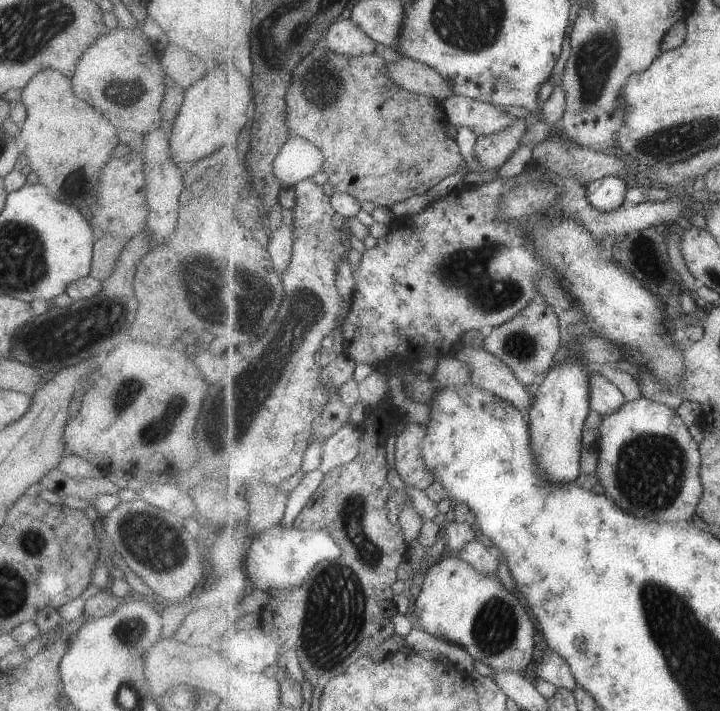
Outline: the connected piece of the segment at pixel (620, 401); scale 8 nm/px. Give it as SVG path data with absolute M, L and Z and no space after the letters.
M599 367L594 371L592 384L592 410L598 410L603 415L612 414L612 412L620 410L620 408L624 407L624 404L628 402L628 398L624 396L624 392L622 392L614 382L611 382L603 376Z

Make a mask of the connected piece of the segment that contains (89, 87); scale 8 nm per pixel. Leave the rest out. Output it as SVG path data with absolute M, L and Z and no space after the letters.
M137 23L134 30L107 29L84 52L71 80L74 94L107 118L114 128L144 135L164 124L161 104L167 85L160 50L142 32L141 26Z

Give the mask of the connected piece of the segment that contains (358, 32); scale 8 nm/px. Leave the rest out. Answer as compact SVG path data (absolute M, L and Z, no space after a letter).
M353 18L351 20L340 19L327 30L325 48L344 54L344 56L365 57L378 50L378 43L370 38Z

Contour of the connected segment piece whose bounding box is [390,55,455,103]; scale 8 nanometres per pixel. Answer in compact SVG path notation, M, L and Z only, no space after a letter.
M406 55L390 62L390 76L402 87L438 98L443 103L455 94L452 84L437 68Z

